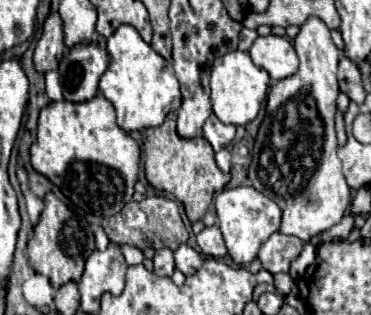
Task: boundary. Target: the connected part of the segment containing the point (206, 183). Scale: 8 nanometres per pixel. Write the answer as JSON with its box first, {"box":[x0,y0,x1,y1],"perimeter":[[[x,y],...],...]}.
{"box":[142,112,230,222],"perimeter":[[[170,112],[162,126],[146,128],[142,132],[144,144],[144,168],[146,168],[146,180],[156,188],[164,190],[172,196],[176,196],[184,208],[190,222],[202,220],[208,206],[212,204],[212,196],[222,192],[224,186],[230,180],[230,174],[224,174],[216,162],[214,162],[214,150],[208,146],[208,140],[202,136],[196,138],[180,138],[176,134],[176,114]]]}

